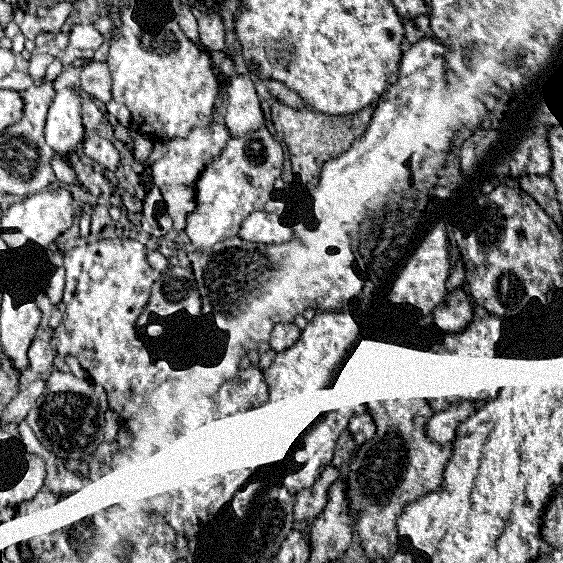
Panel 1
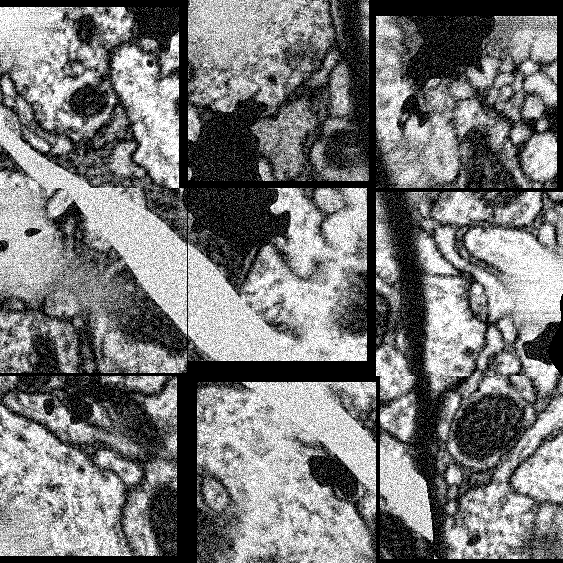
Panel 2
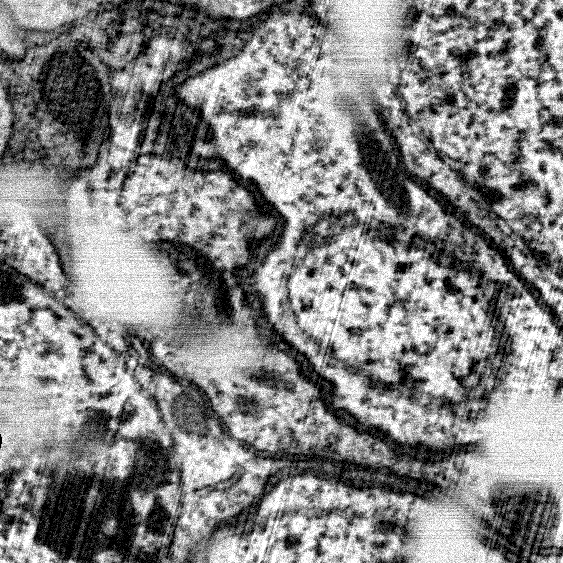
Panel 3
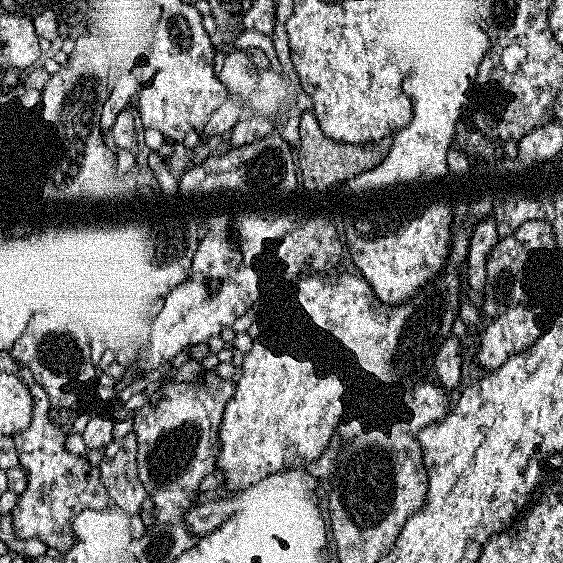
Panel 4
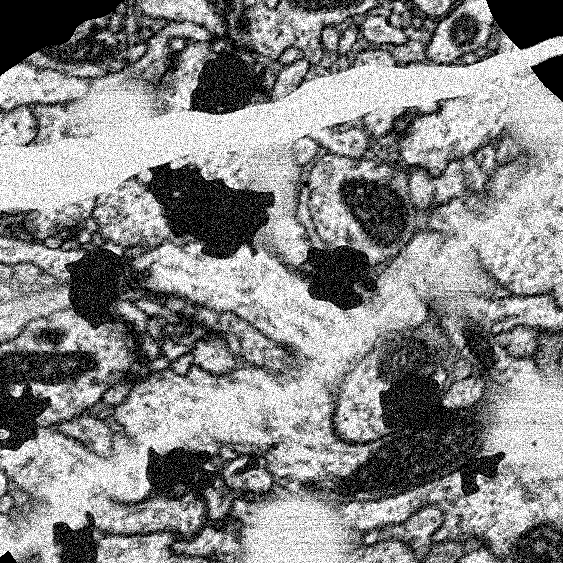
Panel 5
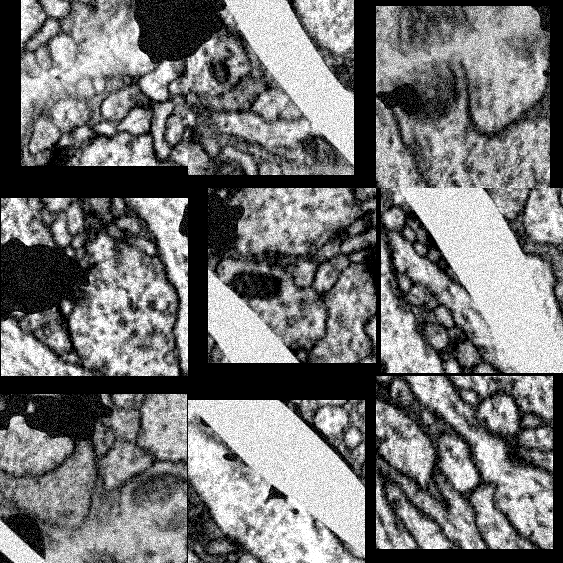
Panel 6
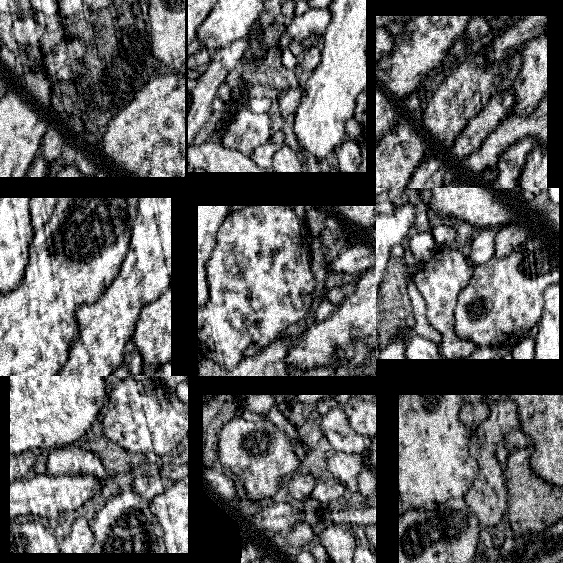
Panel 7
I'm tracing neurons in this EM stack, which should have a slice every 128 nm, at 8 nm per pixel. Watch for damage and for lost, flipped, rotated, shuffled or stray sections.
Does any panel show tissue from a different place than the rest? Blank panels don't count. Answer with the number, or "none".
3

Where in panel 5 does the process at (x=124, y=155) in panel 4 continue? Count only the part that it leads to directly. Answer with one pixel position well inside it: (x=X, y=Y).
(x=287, y=81)

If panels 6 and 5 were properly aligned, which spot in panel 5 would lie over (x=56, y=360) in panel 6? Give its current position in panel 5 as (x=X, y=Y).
(x=72, y=449)

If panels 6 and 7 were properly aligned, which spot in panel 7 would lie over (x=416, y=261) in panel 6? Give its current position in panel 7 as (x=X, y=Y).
(x=311, y=13)

